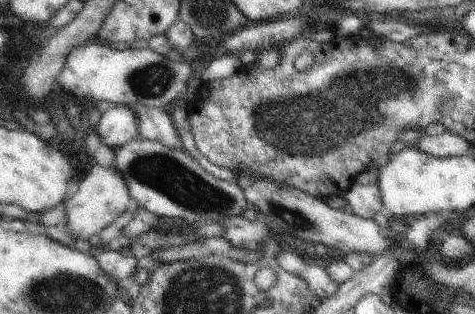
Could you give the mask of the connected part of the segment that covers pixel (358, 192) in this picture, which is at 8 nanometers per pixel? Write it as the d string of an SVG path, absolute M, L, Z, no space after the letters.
M354 182L346 193L342 195L346 200L347 208L354 215L366 219L373 219L378 211L384 211L379 185L357 184Z

